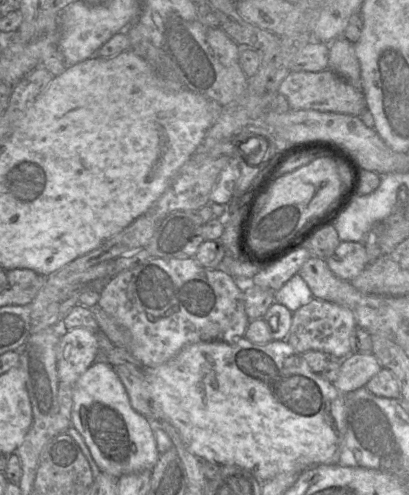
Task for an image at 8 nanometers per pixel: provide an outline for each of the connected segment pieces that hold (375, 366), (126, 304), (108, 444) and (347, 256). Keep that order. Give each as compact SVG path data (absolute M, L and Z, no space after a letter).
M352 351L341 360L340 373L333 385L343 394L346 394L364 387L381 368L373 353Z
M150 257L144 263L112 277L100 292L98 305L130 331L129 352L145 368L166 363L189 344L237 340L244 336L249 323L244 295L237 287L236 279L223 268L201 266L194 258Z
M94 362L72 388L71 425L83 438L101 472L114 477L151 471L160 456L148 420L130 404L124 385L113 366Z
M341 241L325 261L336 277L351 281L368 265L368 256L364 243Z

